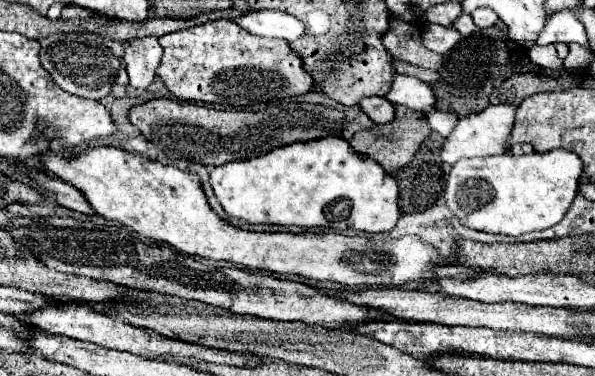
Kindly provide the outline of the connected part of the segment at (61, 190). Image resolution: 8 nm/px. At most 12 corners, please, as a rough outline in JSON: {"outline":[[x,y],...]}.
{"outline":[[44,172],[32,178],[56,194],[56,202],[70,210],[94,216],[90,202],[72,184]]}

